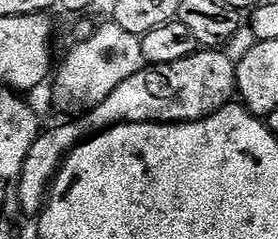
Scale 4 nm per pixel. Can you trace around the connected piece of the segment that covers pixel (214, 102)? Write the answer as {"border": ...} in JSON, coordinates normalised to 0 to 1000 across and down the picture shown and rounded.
{"border":[[[712,205],[655,255],[522,272],[504,301],[457,322],[374,423],[335,444],[291,498],[263,515],[216,515],[205,531],[147,544],[144,569],[108,607],[108,640],[79,690],[65,841],[90,904],[140,904],[216,686],[281,603],[421,515],[583,515],[644,523],[709,515],[791,464],[838,427],[849,377],[849,268],[817,238],[806,205]]]}

